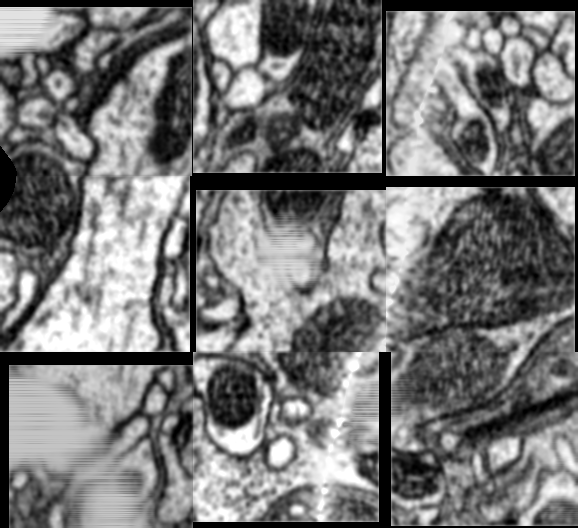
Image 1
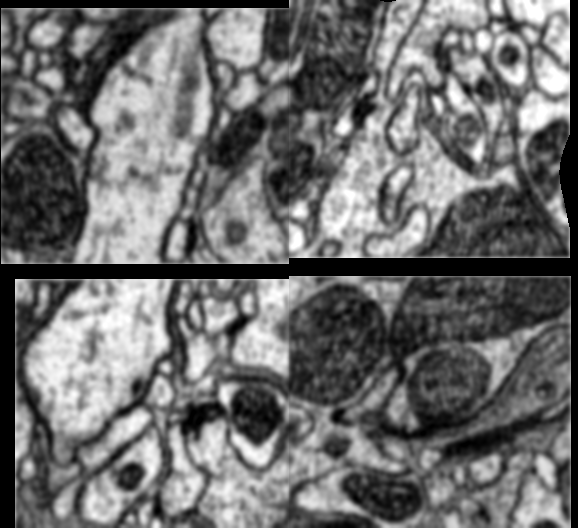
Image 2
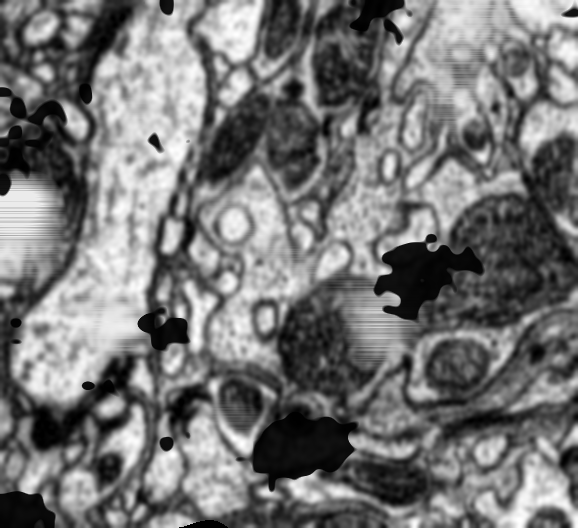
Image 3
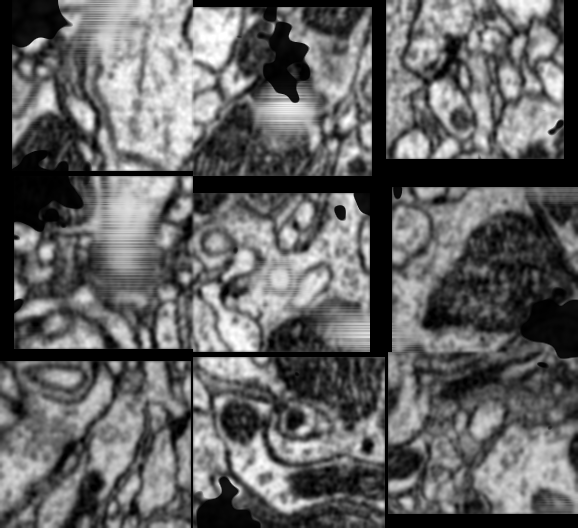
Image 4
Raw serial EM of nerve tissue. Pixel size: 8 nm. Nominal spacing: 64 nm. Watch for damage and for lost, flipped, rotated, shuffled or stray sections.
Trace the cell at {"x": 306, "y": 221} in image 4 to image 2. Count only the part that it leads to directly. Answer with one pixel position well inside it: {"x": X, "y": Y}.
{"x": 300, "y": 211}

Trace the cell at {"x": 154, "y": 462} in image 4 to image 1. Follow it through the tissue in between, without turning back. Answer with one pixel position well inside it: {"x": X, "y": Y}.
{"x": 182, "y": 493}

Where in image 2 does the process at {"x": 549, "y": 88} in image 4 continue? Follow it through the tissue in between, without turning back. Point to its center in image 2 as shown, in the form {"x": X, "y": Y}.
{"x": 547, "y": 74}

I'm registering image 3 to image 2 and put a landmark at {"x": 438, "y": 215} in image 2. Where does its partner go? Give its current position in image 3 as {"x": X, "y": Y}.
{"x": 446, "y": 222}

